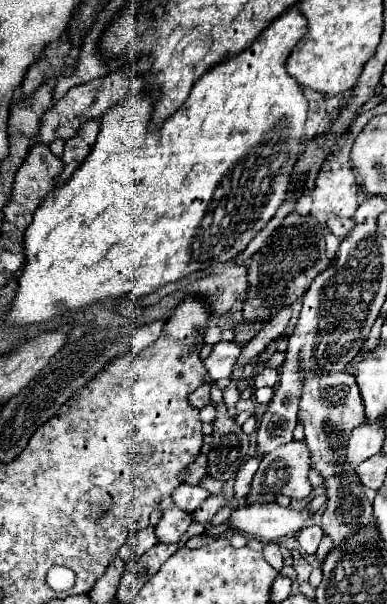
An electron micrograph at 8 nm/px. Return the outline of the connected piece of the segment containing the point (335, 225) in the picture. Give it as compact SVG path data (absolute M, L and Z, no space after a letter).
M332 217L332 221L328 221L328 229L330 229L334 235L338 235L338 237L346 237L352 227L354 227L354 221L350 221L350 219Z

